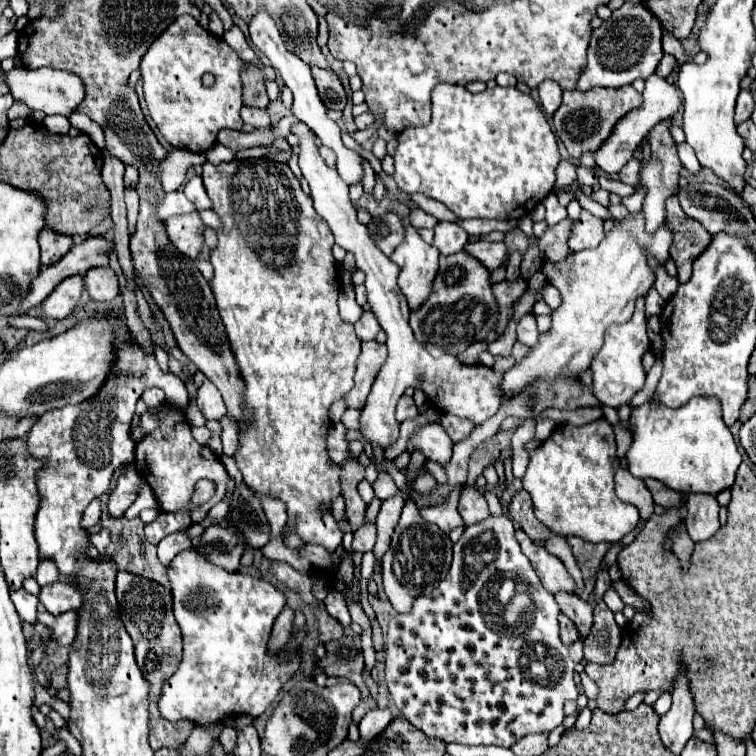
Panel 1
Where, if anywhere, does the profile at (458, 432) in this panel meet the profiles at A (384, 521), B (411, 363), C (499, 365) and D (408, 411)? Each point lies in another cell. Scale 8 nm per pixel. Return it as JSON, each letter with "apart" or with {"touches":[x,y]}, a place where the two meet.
{"A":"apart","B":{"touches":[459,417]},"C":"apart","D":"apart"}

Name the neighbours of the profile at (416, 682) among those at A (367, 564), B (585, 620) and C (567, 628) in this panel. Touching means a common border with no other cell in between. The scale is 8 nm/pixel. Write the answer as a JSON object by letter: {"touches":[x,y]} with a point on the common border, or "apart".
{"A":"apart","B":{"touches":[557,603]},"C":{"touches":[559,632]}}

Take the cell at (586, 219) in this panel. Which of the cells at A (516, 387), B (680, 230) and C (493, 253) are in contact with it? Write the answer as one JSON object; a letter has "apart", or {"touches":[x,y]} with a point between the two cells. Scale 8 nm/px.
{"A":{"touches":[590,248]},"B":"apart","C":"apart"}

